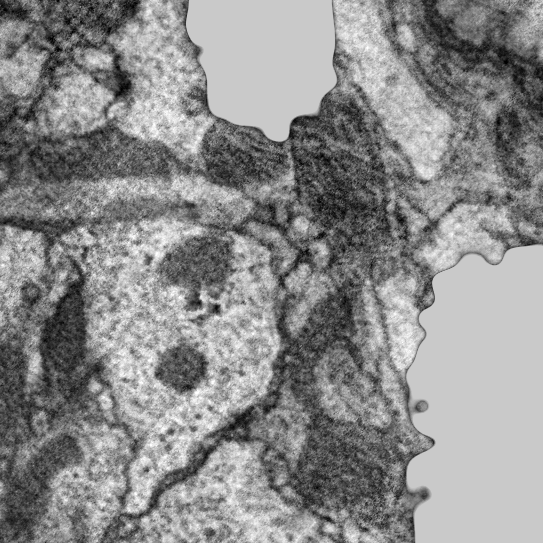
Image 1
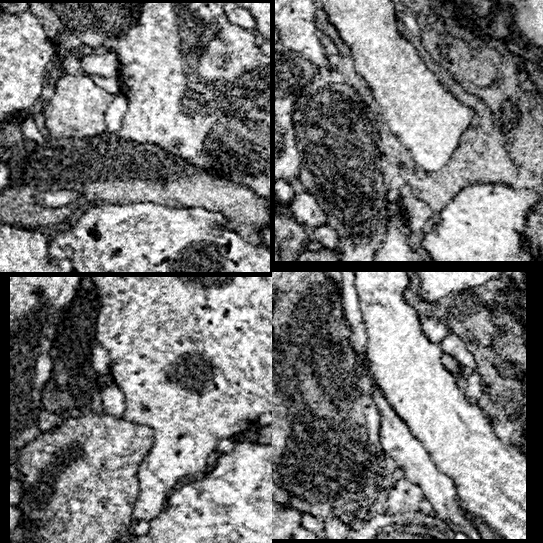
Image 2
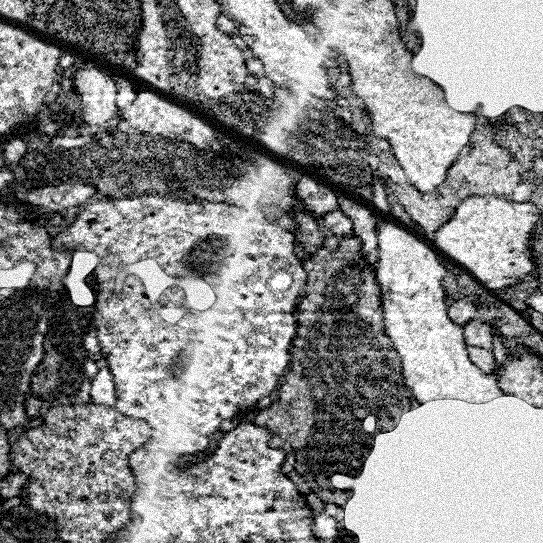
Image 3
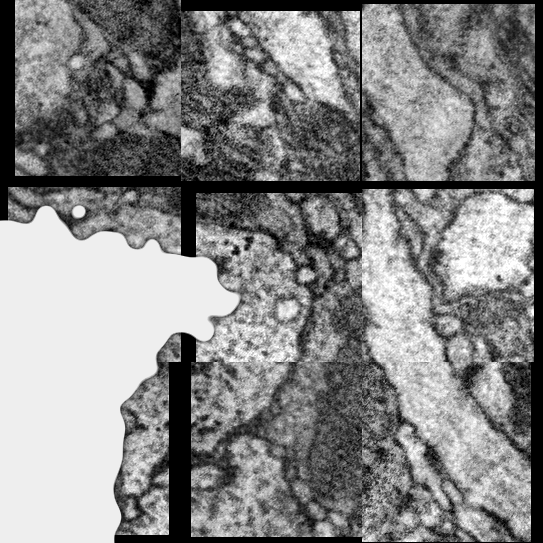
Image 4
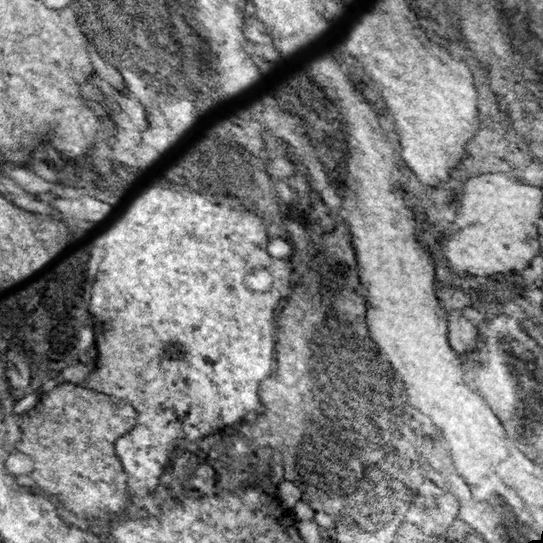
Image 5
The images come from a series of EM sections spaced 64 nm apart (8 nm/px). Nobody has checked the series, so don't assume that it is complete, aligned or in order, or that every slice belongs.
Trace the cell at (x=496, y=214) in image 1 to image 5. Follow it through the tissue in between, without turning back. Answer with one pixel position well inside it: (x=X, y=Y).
(x=496, y=230)

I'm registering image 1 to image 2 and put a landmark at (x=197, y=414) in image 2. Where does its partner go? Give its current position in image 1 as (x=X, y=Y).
(x=187, y=409)

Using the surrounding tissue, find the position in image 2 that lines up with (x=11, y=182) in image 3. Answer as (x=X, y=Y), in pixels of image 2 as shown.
(x=8, y=184)

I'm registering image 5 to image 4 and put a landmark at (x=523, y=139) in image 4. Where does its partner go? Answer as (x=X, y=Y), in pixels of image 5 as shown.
(x=525, y=126)

